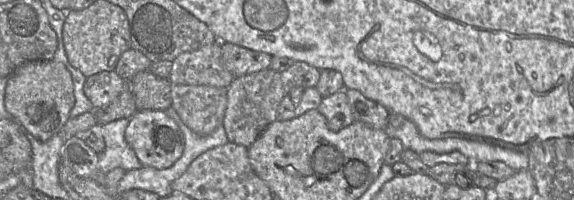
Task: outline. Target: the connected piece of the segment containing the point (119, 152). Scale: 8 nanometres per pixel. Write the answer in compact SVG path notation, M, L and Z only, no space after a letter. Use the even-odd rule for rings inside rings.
M121 118L107 124L97 123L95 126L75 135L84 141L91 134L104 138L105 149L99 154L98 159L98 168L101 176L115 168L129 171L143 167L143 164L125 139L125 130L129 122L130 119Z

